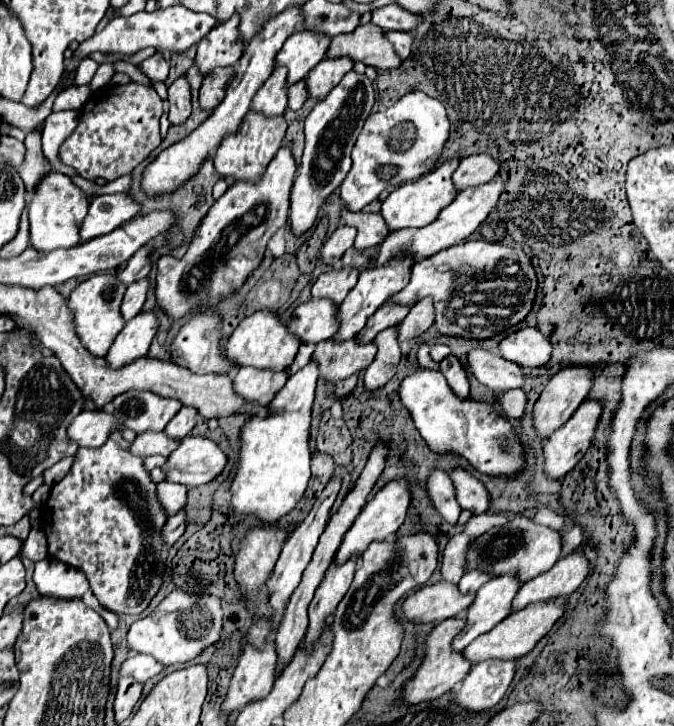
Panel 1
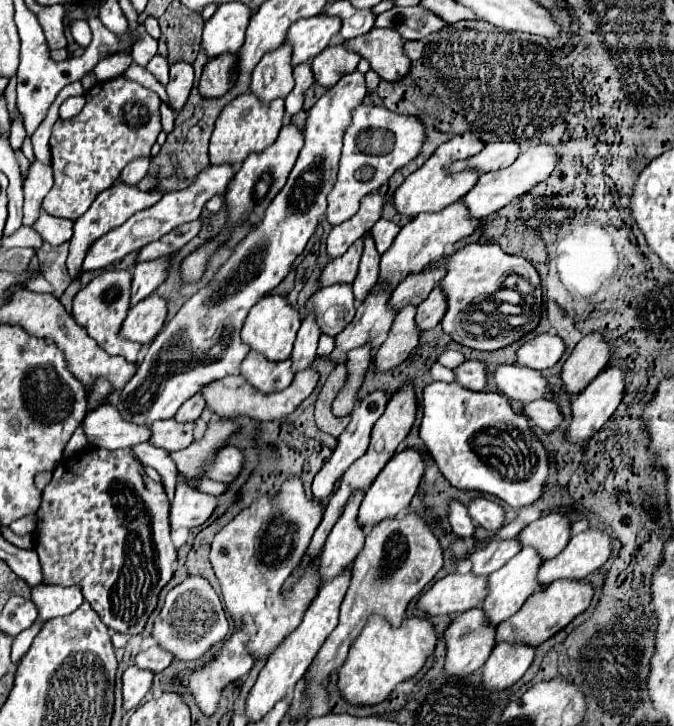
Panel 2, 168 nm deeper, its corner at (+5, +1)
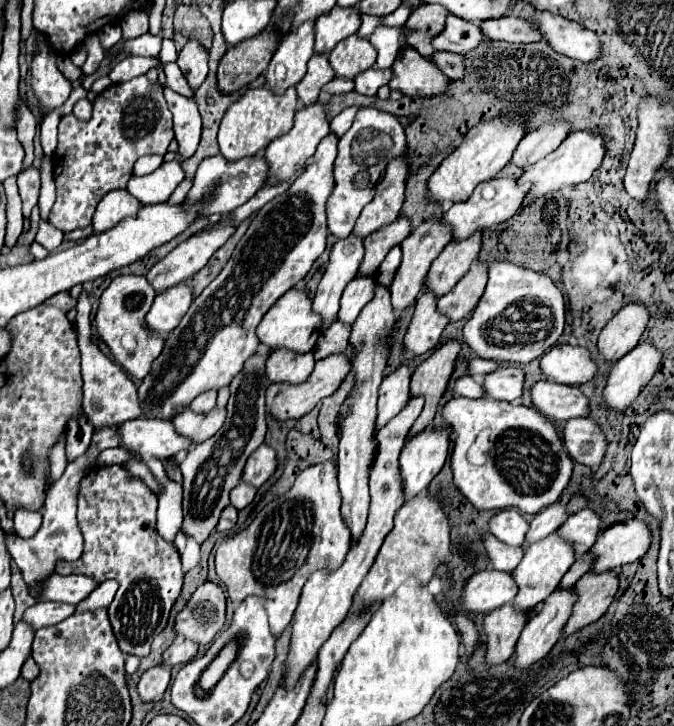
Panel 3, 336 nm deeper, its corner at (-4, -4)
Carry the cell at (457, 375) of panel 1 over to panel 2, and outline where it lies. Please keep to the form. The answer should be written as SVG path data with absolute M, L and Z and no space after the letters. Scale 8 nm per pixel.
M465 360L457 368L453 368L453 374L455 374L455 382L467 390L483 390L487 384L485 366L477 360Z

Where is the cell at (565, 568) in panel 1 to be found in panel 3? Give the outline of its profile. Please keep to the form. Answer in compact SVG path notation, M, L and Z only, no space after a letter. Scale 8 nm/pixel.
M630 519L604 529L590 549L596 555L592 571L606 571L642 559L650 549L650 541L650 525L640 519Z

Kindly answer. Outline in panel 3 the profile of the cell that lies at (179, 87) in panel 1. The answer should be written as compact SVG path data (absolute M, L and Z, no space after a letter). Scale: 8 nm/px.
M188 41L178 53L178 67L192 89L198 89L208 75L208 51L198 41Z

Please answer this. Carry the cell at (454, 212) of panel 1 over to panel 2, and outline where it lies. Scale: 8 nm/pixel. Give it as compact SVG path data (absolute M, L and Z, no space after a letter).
M547 146L529 148L527 152L519 154L519 158L509 168L501 168L501 170L495 170L495 172L481 174L477 184L475 184L475 188L471 188L471 192L467 192L461 198L461 202L469 210L471 218L475 218L475 220L487 218L487 216L495 214L497 210L501 210L505 204L509 204L511 200L519 198L521 192L529 192L531 186L535 186L537 182L545 180L553 172L557 160L559 160L559 154L553 148L547 148Z

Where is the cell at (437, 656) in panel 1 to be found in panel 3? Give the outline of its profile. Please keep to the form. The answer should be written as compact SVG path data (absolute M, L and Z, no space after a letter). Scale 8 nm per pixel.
M510 603L494 609L484 617L484 631L488 635L488 651L486 651L488 663L498 665L514 655L518 637L526 621L528 621L526 613L512 607Z

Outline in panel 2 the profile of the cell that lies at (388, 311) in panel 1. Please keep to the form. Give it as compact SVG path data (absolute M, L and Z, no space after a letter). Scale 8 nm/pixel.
M425 268L423 272L419 274L411 274L407 276L393 292L391 292L391 298L387 302L387 306L395 312L403 310L405 306L413 304L413 306L419 306L419 302L423 302L429 292L437 286L437 282L443 278L443 268L437 268L437 270L429 270Z

